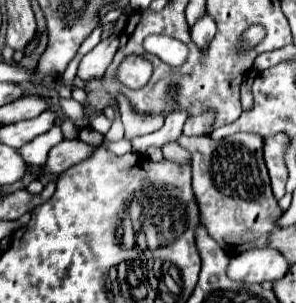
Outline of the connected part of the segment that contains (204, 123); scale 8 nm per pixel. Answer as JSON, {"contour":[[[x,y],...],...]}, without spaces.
{"contour":[[[203,114],[197,118],[190,116],[183,126],[183,131],[188,131],[186,133],[189,134],[207,134],[211,124],[213,124],[213,114]]]}

